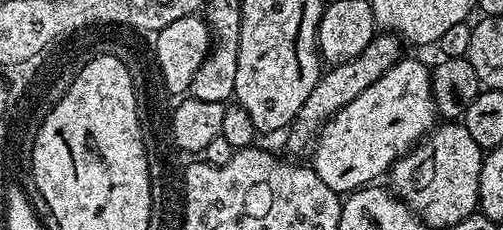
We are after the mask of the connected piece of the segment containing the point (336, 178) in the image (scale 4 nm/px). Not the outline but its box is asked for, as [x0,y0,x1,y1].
[312,57,436,193]

